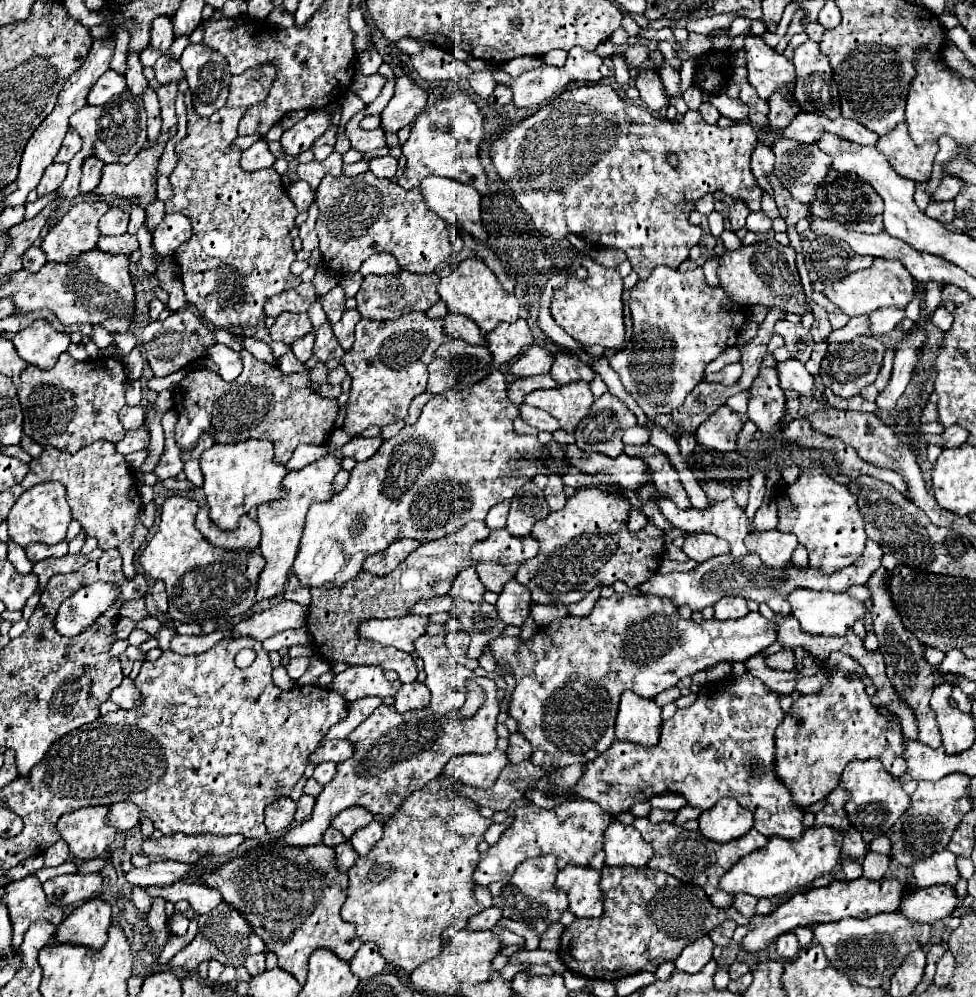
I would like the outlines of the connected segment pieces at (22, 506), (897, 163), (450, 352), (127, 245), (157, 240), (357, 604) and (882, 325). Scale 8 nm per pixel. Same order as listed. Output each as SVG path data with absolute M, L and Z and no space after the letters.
M48 481L48 483L38 483L26 493L18 497L18 501L12 505L8 513L8 533L14 543L20 547L26 547L28 543L40 541L40 543L60 543L66 537L66 529L72 521L72 513L66 501L66 487L58 481Z
M906 121L898 123L888 135L880 137L876 147L886 155L888 163L900 177L908 177L918 183L926 183L930 179L938 143L930 141L916 147L908 135Z
M450 339L436 351L436 359L428 365L430 381L426 391L432 395L442 395L450 389L466 389L468 385L474 385L490 375L490 365L494 361L494 355L484 345L470 345L462 339Z
M124 233L120 237L100 237L96 243L96 249L112 255L132 255L138 249L138 239L130 233Z
M172 213L162 219L162 223L154 231L154 249L162 255L168 257L178 249L178 245L186 243L192 235L192 227L188 217L182 213Z
M472 521L472 525L466 525L464 529L460 529L460 533L452 533L440 541L430 541L418 547L406 557L404 563L400 563L398 569L388 575L378 577L364 571L360 573L360 577L352 579L352 583L348 583L344 589L310 589L312 603L308 607L306 625L312 637L312 647L332 665L338 661L348 665L378 665L382 669L396 671L402 683L416 681L418 669L410 653L384 645L374 645L374 641L360 637L358 625L366 619L404 617L418 601L450 593L454 577L464 567L472 565L472 561L468 561L468 549L474 543L488 539L488 535L490 529L482 521Z
M884 307L884 309L876 309L876 313L870 313L870 325L872 325L872 333L874 335L882 335L882 333L890 333L898 321L902 321L906 317L904 309L898 307Z

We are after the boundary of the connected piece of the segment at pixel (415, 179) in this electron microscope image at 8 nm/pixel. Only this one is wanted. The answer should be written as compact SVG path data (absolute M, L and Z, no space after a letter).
M462 91L452 93L452 97L448 97L448 99L436 101L432 107L426 107L418 115L418 119L414 121L410 139L402 145L402 153L408 159L408 163L406 163L406 173L398 179L398 185L404 189L416 189L416 187L420 187L422 179L436 175L436 177L450 177L450 179L456 179L460 183L470 183L478 193L486 195L488 193L488 179L486 179L484 167L482 167L480 157L478 157L480 143L484 139L484 117L486 115L482 113L482 109Z

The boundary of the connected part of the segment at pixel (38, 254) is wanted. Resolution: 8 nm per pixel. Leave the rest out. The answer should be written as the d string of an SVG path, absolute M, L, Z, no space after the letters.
M30 247L30 249L24 253L22 267L24 267L28 273L38 273L44 263L46 263L46 257L44 257L44 251L42 251L40 247Z

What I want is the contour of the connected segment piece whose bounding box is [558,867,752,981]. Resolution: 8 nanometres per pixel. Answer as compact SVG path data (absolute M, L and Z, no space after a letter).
M604 867L602 869L602 891L606 895L604 913L596 919L574 919L572 925L568 925L560 939L558 957L560 961L574 971L576 975L588 977L588 979L606 979L616 981L620 977L650 971L654 973L660 963L664 961L676 961L676 957L682 953L686 945L696 941L696 937L708 935L716 925L720 925L726 919L734 919L738 925L752 923L750 917L740 915L734 907L722 911L716 909L704 889L698 885L686 885L682 881L676 881L672 875L652 869L634 869L634 867Z

